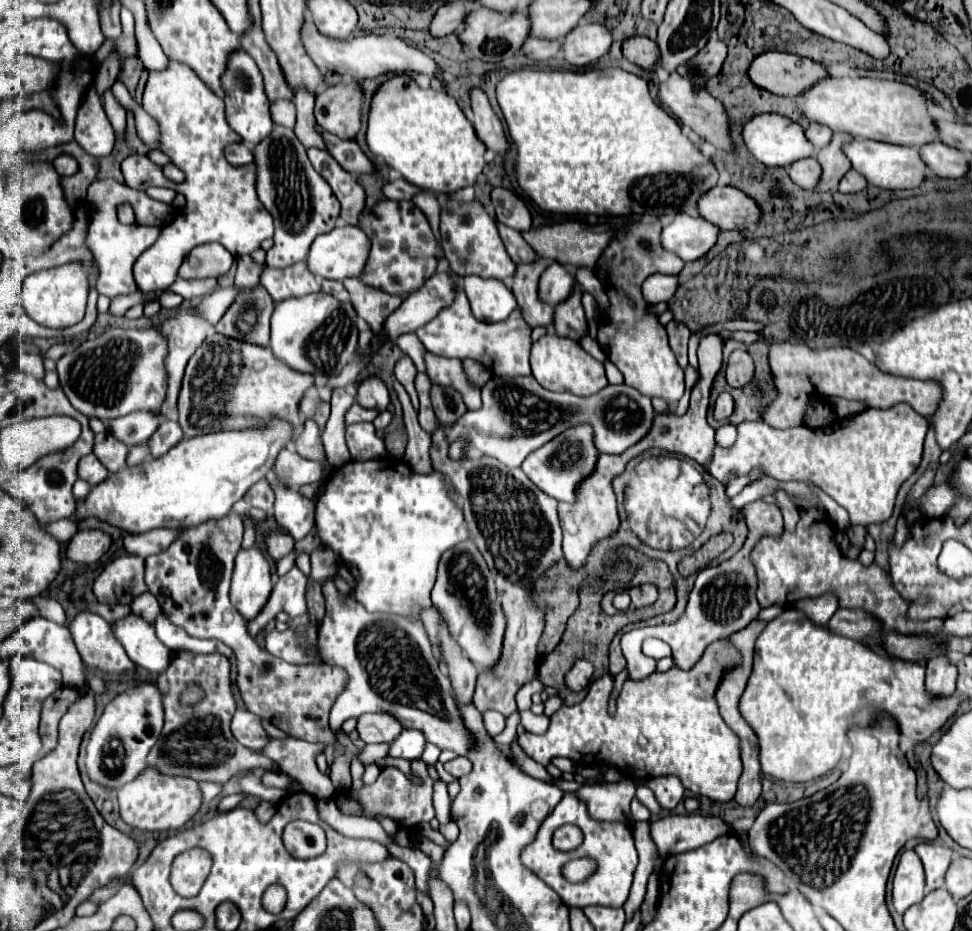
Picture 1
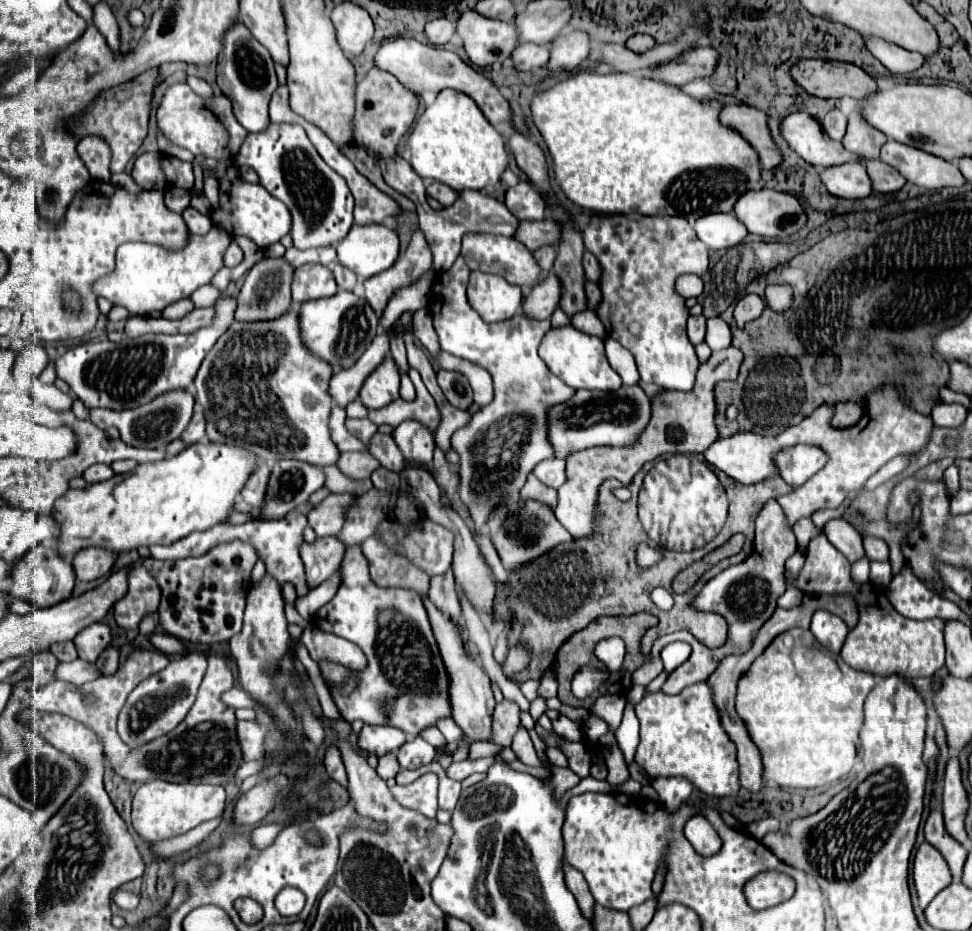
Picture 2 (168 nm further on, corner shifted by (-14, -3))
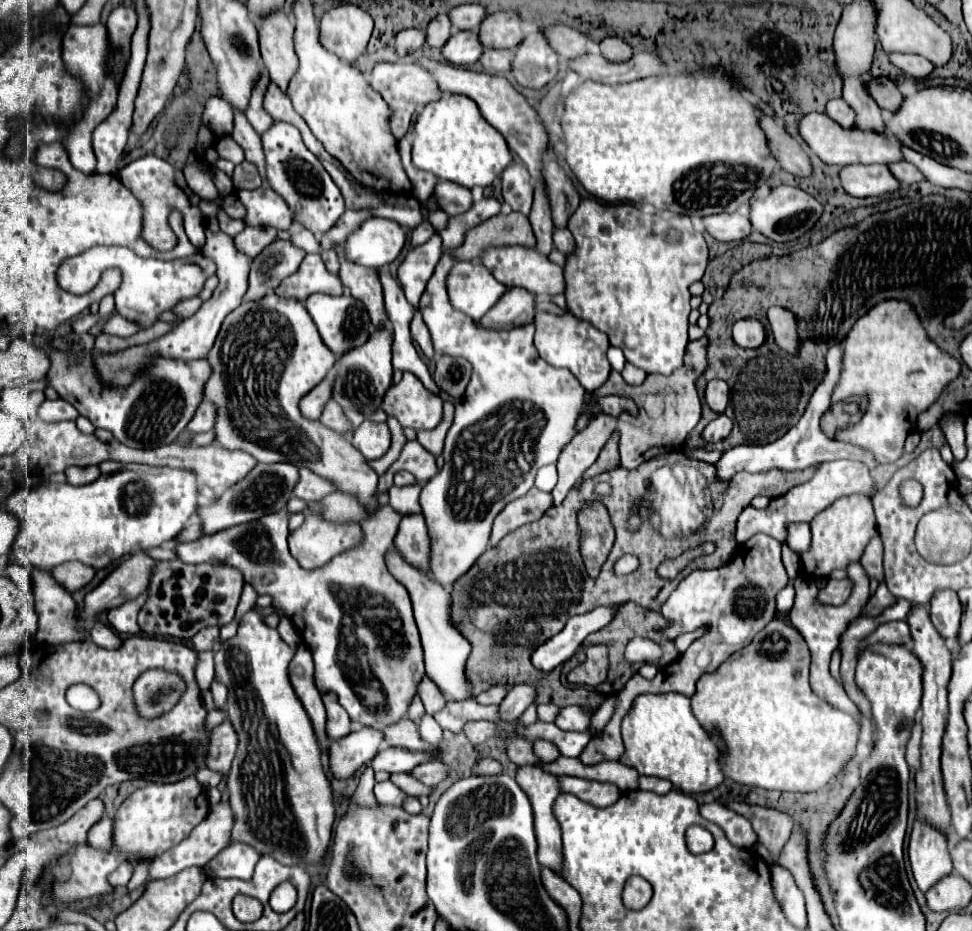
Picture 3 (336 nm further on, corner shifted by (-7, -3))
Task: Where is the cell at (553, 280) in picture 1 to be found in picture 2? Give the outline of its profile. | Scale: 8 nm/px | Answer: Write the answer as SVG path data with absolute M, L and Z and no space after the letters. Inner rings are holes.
M547 275L541 283L533 287L533 291L523 301L523 313L531 315L533 319L551 319L553 311L557 309L563 295L563 285L559 283L557 275Z

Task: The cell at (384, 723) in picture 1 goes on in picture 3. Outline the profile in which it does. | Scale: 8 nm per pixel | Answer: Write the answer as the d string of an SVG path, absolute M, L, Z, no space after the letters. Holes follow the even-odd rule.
M364 727L360 731L348 733L338 741L332 741L328 749L332 775L336 779L352 777L358 767L374 759L382 741L384 735L380 735L380 731L374 727Z

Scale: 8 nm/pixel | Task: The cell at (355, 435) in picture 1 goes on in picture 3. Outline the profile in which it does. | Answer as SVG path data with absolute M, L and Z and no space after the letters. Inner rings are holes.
M336 401L326 403L326 407L324 407L324 411L322 411L322 415L320 415L318 421L320 421L324 427L328 427L328 429L340 433L340 435L346 435L346 431L350 429L350 427L348 427L348 421L344 419L342 407L340 407Z

